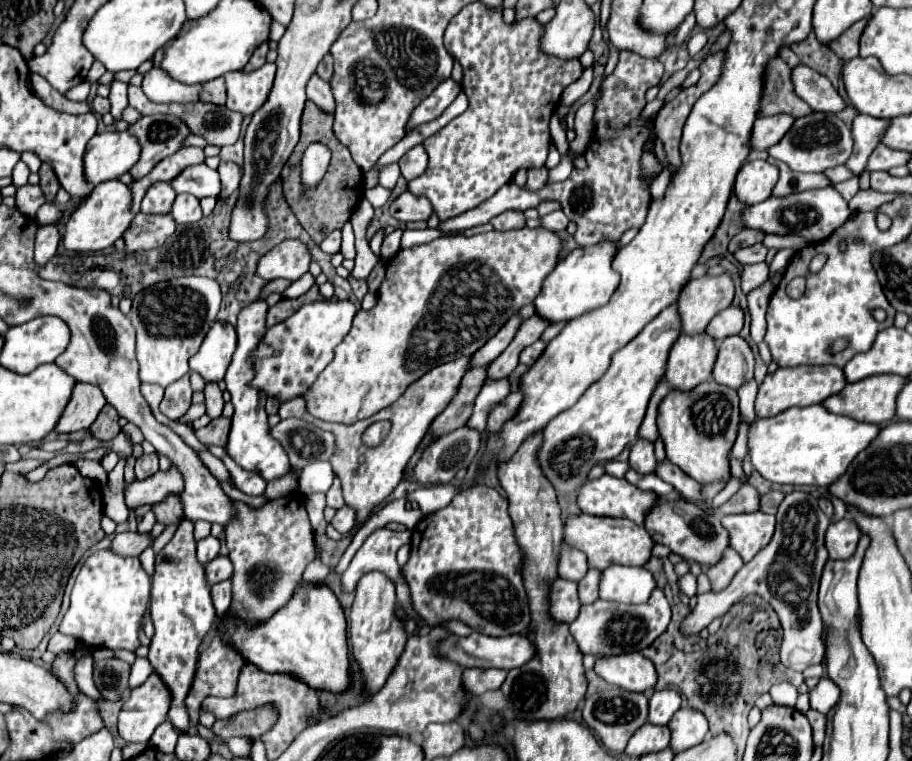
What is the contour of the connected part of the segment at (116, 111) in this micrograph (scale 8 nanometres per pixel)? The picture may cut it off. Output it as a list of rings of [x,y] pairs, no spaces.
[[[112,81],[112,85],[110,85],[112,89],[110,89],[110,103],[112,103],[112,109],[110,109],[110,113],[114,115],[114,119],[120,119],[120,113],[122,113],[122,109],[128,105],[128,99],[126,99],[126,83],[120,83],[120,81]]]

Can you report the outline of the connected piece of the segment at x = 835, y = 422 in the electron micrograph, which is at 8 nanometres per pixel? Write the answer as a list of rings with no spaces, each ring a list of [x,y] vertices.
[[[808,405],[782,411],[776,417],[758,419],[750,427],[748,449],[754,469],[772,483],[830,487],[878,433],[878,425],[830,413],[824,405]]]

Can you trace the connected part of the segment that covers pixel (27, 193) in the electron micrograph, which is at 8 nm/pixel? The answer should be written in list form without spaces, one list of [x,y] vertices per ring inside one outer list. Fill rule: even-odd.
[[[24,185],[24,187],[18,187],[18,193],[16,193],[16,209],[34,219],[38,207],[44,203],[44,195],[42,195],[42,189],[38,185]]]

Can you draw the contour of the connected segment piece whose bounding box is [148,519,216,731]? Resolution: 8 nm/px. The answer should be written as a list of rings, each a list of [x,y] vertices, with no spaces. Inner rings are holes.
[[[182,519],[174,537],[168,545],[156,555],[156,571],[152,575],[152,597],[150,597],[150,617],[154,623],[154,637],[150,641],[148,661],[154,667],[156,675],[166,683],[172,695],[172,705],[168,719],[176,731],[188,731],[188,713],[184,699],[192,687],[196,667],[198,667],[198,649],[210,629],[216,625],[216,611],[212,607],[210,587],[204,583],[204,567],[196,559],[196,541],[192,537],[192,521]]]

